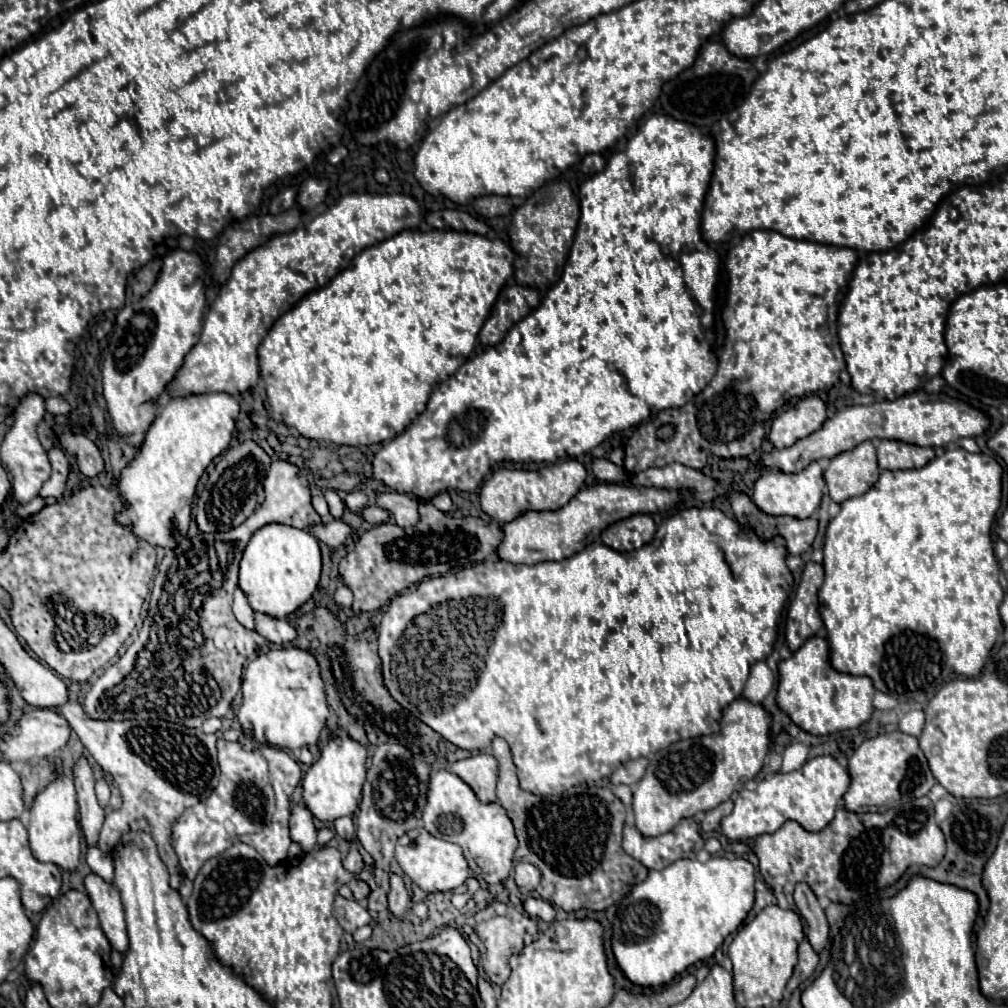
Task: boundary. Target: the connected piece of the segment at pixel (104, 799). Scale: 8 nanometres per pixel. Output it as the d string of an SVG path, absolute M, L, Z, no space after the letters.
M101 779L101 781L95 783L95 791L97 791L97 801L99 801L99 805L105 809L105 807L109 805L109 785Z

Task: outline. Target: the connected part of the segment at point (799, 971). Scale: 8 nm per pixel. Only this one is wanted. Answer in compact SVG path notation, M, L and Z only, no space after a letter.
M807 939L801 941L801 945L799 945L799 963L797 963L795 971L793 971L791 981L787 983L787 991L793 993L803 981L807 981L813 975L817 963L819 963L819 955L813 951L809 941Z

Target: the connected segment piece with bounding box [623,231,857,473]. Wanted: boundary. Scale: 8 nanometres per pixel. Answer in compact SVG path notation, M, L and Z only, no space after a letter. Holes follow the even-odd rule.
M775 231L747 233L741 243L727 253L723 263L727 271L727 299L721 319L727 335L717 357L717 373L693 401L677 409L663 409L633 431L625 447L623 467L627 473L669 463L703 469L707 465L707 455L719 455L725 459L749 457L763 443L767 417L771 421L775 409L779 409L787 397L809 397L831 389L839 381L839 373L845 369L845 359L835 333L835 319L837 305L841 303L841 297L845 297L845 285L849 273L853 273L855 261L857 253L847 247L797 241L777 235ZM663 425L673 427L673 435L665 441L657 437L657 431Z

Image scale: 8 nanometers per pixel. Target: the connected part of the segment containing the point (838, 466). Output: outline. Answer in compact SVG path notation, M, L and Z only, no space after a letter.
M865 441L851 451L831 459L823 473L831 501L843 503L847 499L867 493L879 479L879 467L873 443Z

